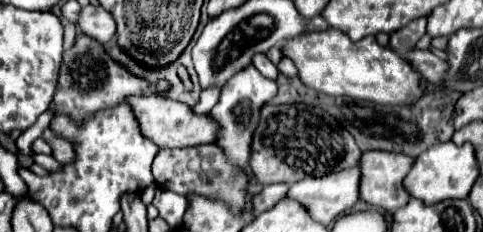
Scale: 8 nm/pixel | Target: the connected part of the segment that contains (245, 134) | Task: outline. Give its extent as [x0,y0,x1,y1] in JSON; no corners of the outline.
[211,66,277,174]

